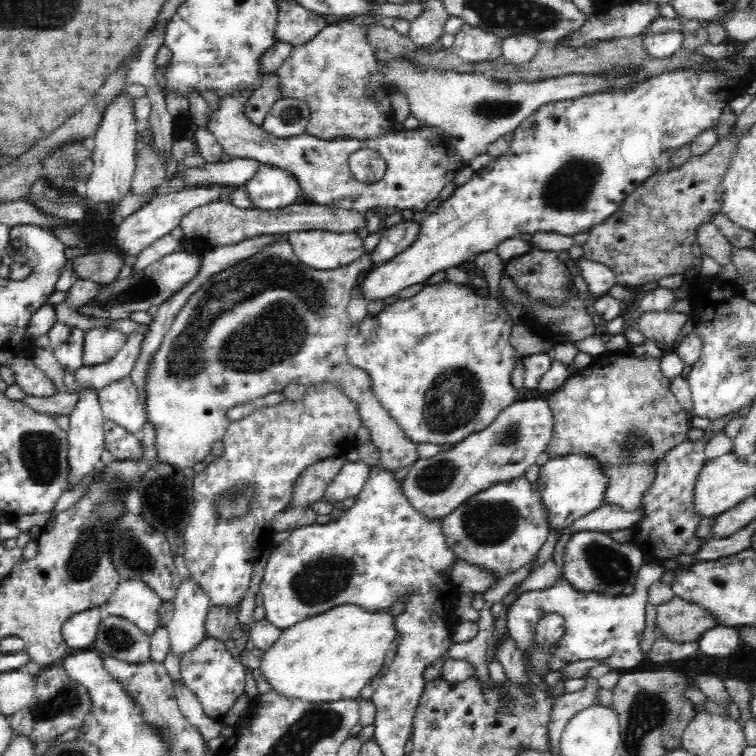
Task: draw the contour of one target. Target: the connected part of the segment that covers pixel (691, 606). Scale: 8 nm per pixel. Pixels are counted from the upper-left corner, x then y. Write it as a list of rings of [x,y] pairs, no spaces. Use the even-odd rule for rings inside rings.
[[[677,597],[655,606],[654,610],[657,637],[668,639],[672,643],[697,642],[700,635],[714,628],[718,621],[704,607]]]

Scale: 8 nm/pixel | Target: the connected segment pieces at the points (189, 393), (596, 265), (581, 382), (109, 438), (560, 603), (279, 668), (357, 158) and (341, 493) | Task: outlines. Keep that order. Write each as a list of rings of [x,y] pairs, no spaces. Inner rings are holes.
[[[282,239],[277,240],[276,243],[269,244],[264,250],[261,250],[258,254],[237,262],[234,266],[214,274],[204,282],[204,285],[200,286],[198,290],[194,290],[191,296],[184,306],[180,309],[180,312],[176,314],[176,319],[172,322],[172,326],[169,327],[168,334],[164,336],[164,341],[161,342],[161,346],[157,348],[156,354],[153,355],[152,363],[150,364],[149,372],[145,376],[145,413],[149,424],[156,429],[155,447],[158,454],[158,462],[168,465],[176,466],[178,469],[193,468],[198,463],[204,462],[205,458],[211,454],[212,444],[214,442],[222,441],[223,436],[226,434],[229,418],[227,412],[236,406],[242,406],[242,404],[250,404],[254,400],[260,400],[263,402],[268,395],[272,393],[283,393],[284,388],[288,388],[288,384],[300,384],[306,386],[317,386],[320,383],[334,383],[339,384],[339,388],[343,391],[343,394],[347,398],[351,399],[351,402],[358,404],[360,415],[360,426],[366,427],[370,431],[370,442],[379,450],[379,465],[387,470],[397,471],[398,469],[412,468],[420,460],[420,456],[417,450],[417,444],[406,438],[404,431],[398,426],[398,423],[388,414],[388,411],[384,409],[376,396],[371,390],[371,381],[368,373],[360,368],[356,368],[348,363],[345,349],[347,346],[347,335],[350,328],[353,326],[352,321],[348,320],[346,314],[346,306],[348,306],[348,300],[350,300],[350,292],[352,292],[352,286],[356,284],[358,280],[358,273],[360,270],[370,270],[372,257],[370,254],[363,254],[358,257],[354,262],[347,264],[334,270],[316,270],[302,264],[293,251],[292,245]],[[316,311],[316,322],[320,322],[320,326],[314,330],[314,312]],[[326,318],[332,318],[328,322],[334,322],[334,318],[338,318],[338,328],[336,330],[322,330],[326,322]]]
[[[583,256],[572,259],[572,262],[580,269],[588,294],[594,299],[600,294],[608,292],[616,283],[614,272],[609,269],[609,266],[601,262],[594,262]]]
[[[624,350],[614,353],[608,351],[608,354],[601,355],[599,358],[594,359],[592,364],[590,364],[585,370],[580,372],[574,371],[571,376],[567,378],[566,382],[564,382],[564,385],[558,391],[552,392],[547,399],[550,408],[552,409],[554,424],[552,438],[548,443],[548,446],[546,446],[545,452],[551,458],[578,454],[587,456],[590,459],[595,459],[602,468],[603,473],[607,475],[607,488],[604,490],[604,500],[602,505],[616,505],[622,508],[622,511],[634,512],[641,506],[643,496],[652,486],[656,473],[658,472],[658,464],[666,458],[666,454],[668,454],[672,448],[678,446],[678,444],[687,439],[686,433],[690,430],[690,414],[680,406],[676,401],[675,396],[671,394],[668,378],[666,378],[663,375],[663,372],[660,371],[659,365],[660,358],[644,358],[644,360],[639,360],[638,358],[634,358],[634,356],[630,356],[630,354]]]
[[[104,420],[105,449],[109,450],[116,461],[140,459],[143,454],[140,439],[115,422]]]
[[[652,561],[643,563],[635,580],[634,592],[629,596],[579,591],[561,576],[557,583],[547,589],[522,592],[505,609],[507,632],[521,651],[528,650],[534,644],[536,622],[545,614],[556,613],[565,620],[565,633],[560,642],[553,646],[553,656],[570,663],[591,658],[622,672],[634,670],[643,659],[638,642],[644,630],[648,588],[660,581],[665,569],[664,565]]]
[[[355,605],[336,606],[315,617],[284,629],[274,645],[264,651],[262,674],[270,682],[274,693],[286,698],[298,698],[308,702],[336,702],[354,699],[370,680],[378,678],[384,669],[384,656],[391,649],[393,638],[397,635],[394,628],[395,615],[390,610],[372,613]]]
[[[360,148],[348,157],[348,166],[352,176],[366,184],[378,182],[385,173],[384,159],[370,148]]]
[[[361,461],[346,462],[334,480],[326,487],[322,500],[342,502],[355,496],[364,488],[370,468]]]

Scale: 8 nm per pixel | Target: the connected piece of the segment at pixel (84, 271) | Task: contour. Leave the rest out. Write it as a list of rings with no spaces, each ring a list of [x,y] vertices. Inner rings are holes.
[[[112,251],[84,252],[72,259],[72,270],[78,279],[92,280],[98,284],[112,282],[124,264],[121,255]]]

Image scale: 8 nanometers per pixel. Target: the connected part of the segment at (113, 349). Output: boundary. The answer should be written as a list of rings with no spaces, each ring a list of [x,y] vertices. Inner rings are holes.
[[[94,328],[85,333],[83,366],[94,367],[109,362],[127,344],[127,336],[114,328]]]

